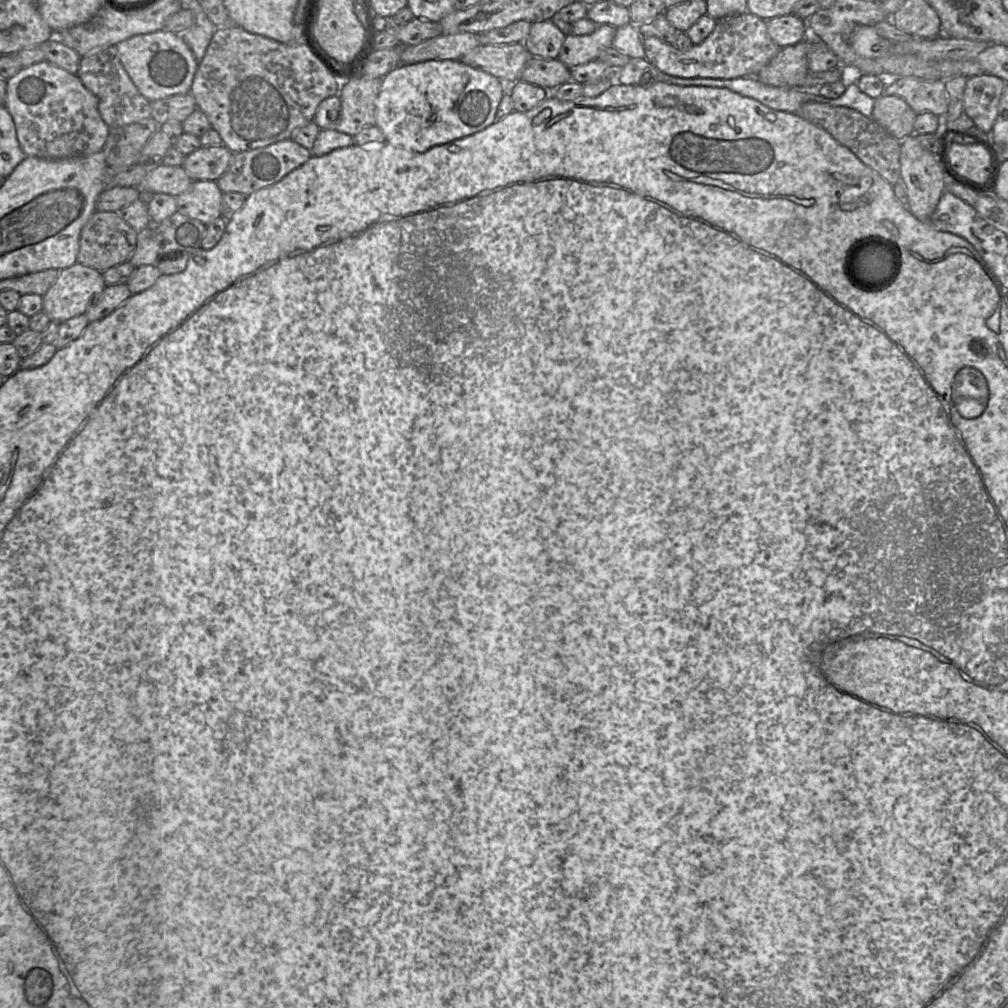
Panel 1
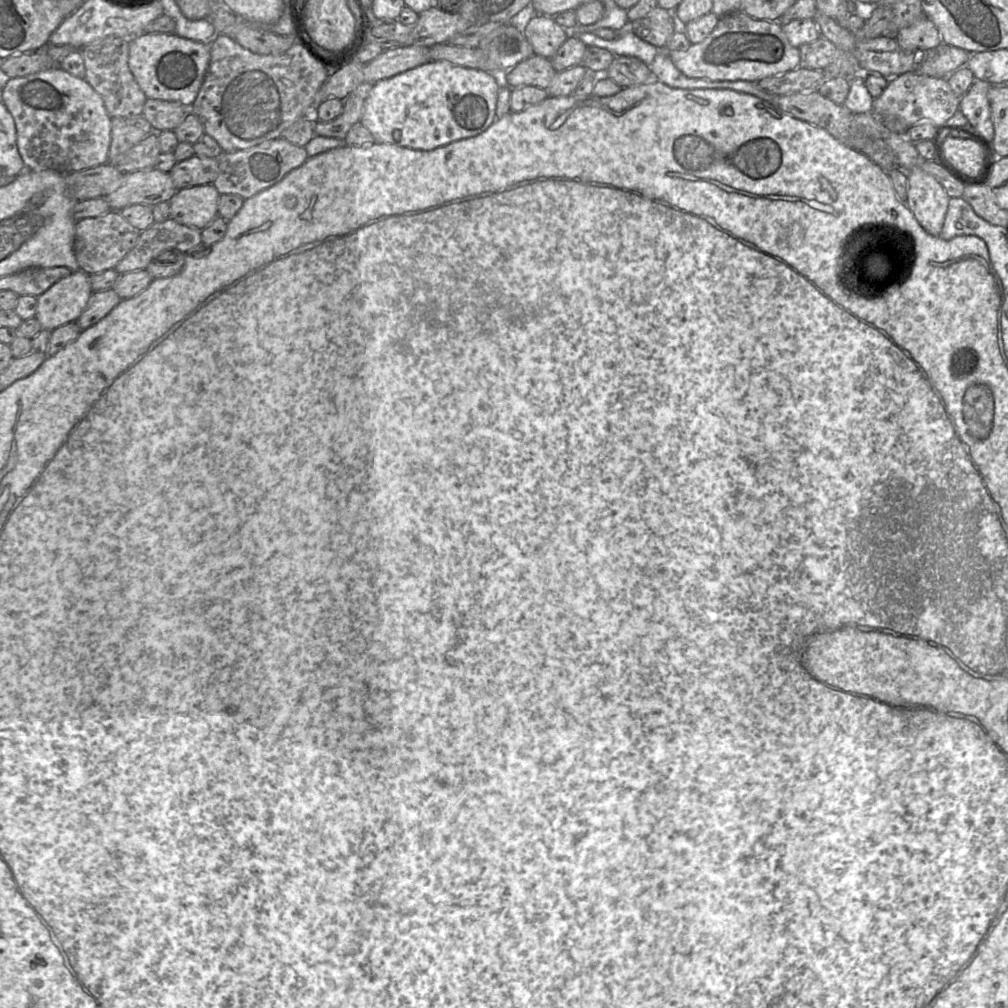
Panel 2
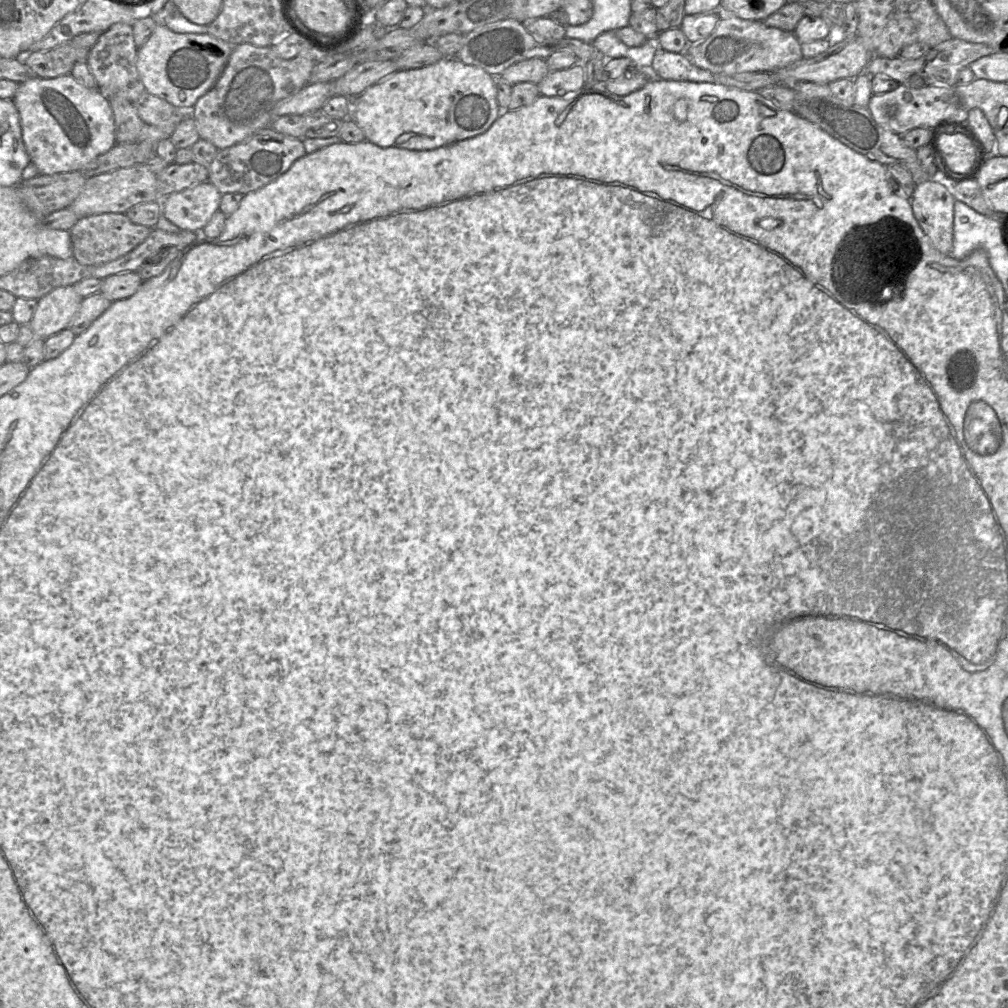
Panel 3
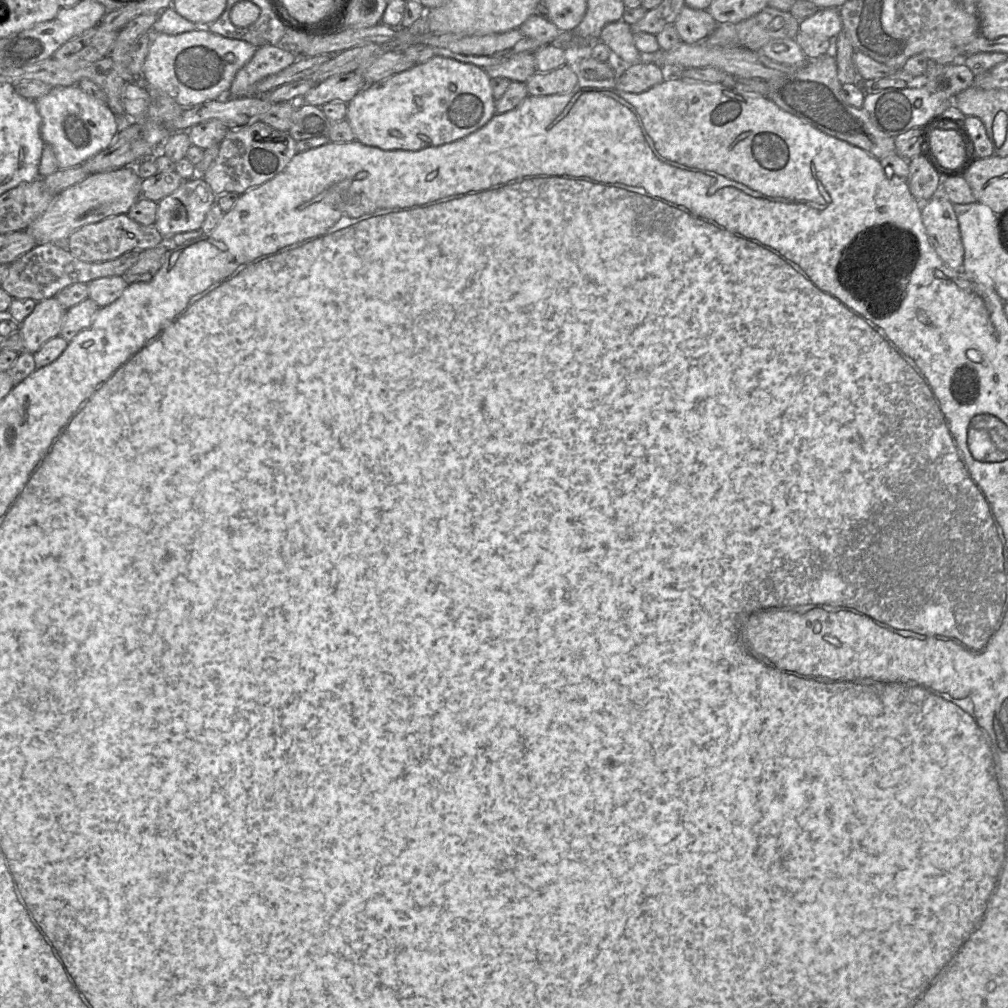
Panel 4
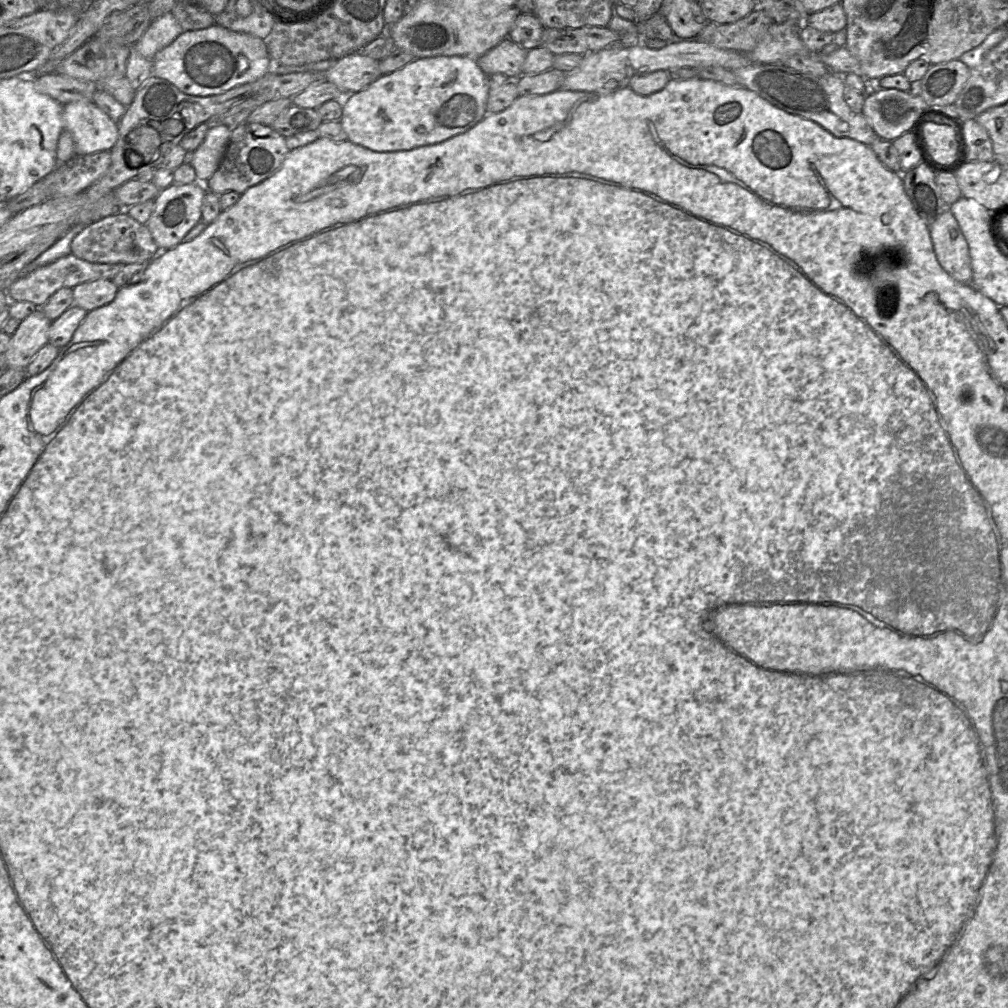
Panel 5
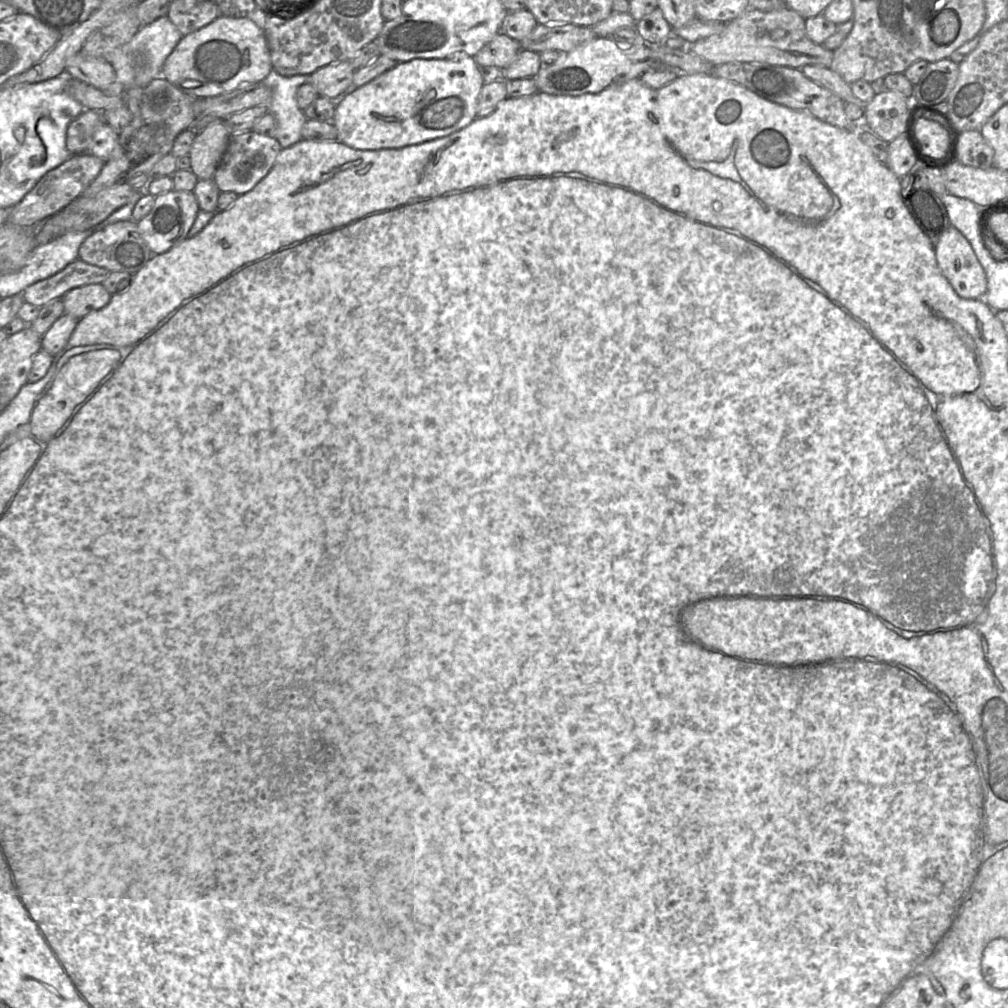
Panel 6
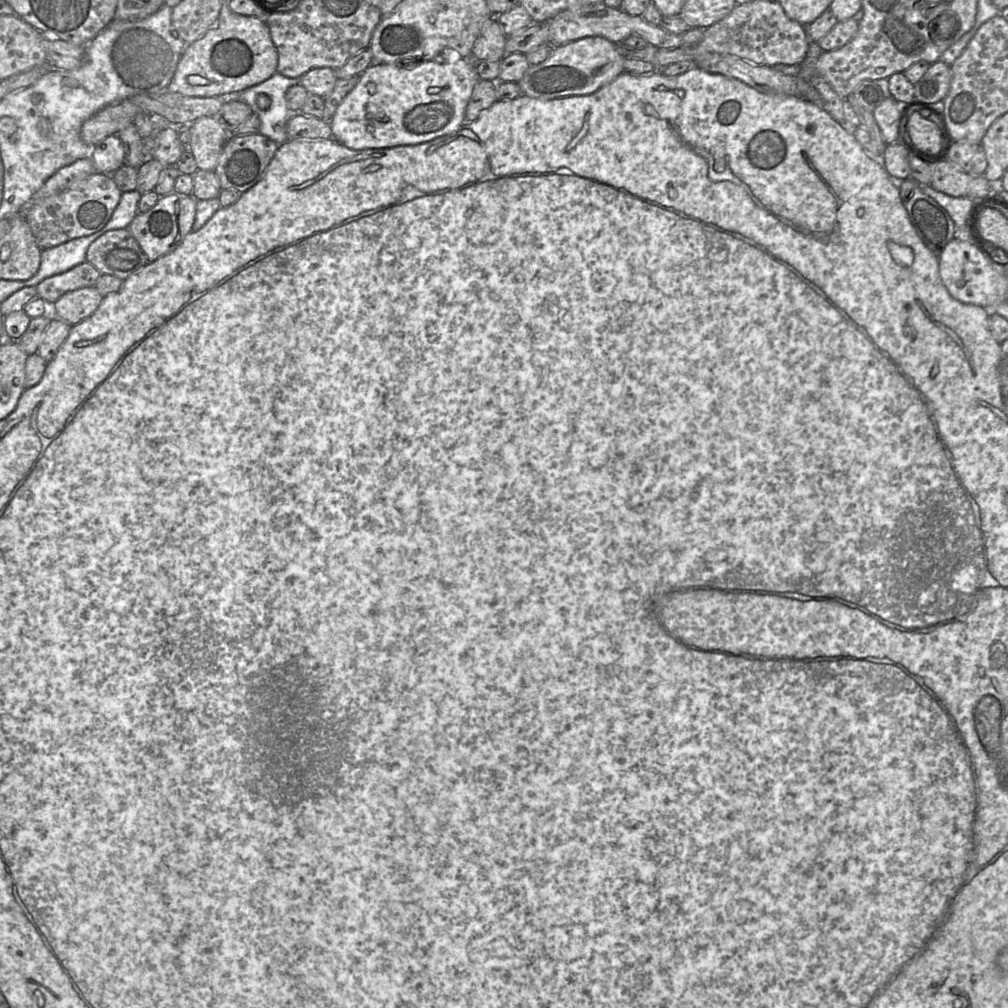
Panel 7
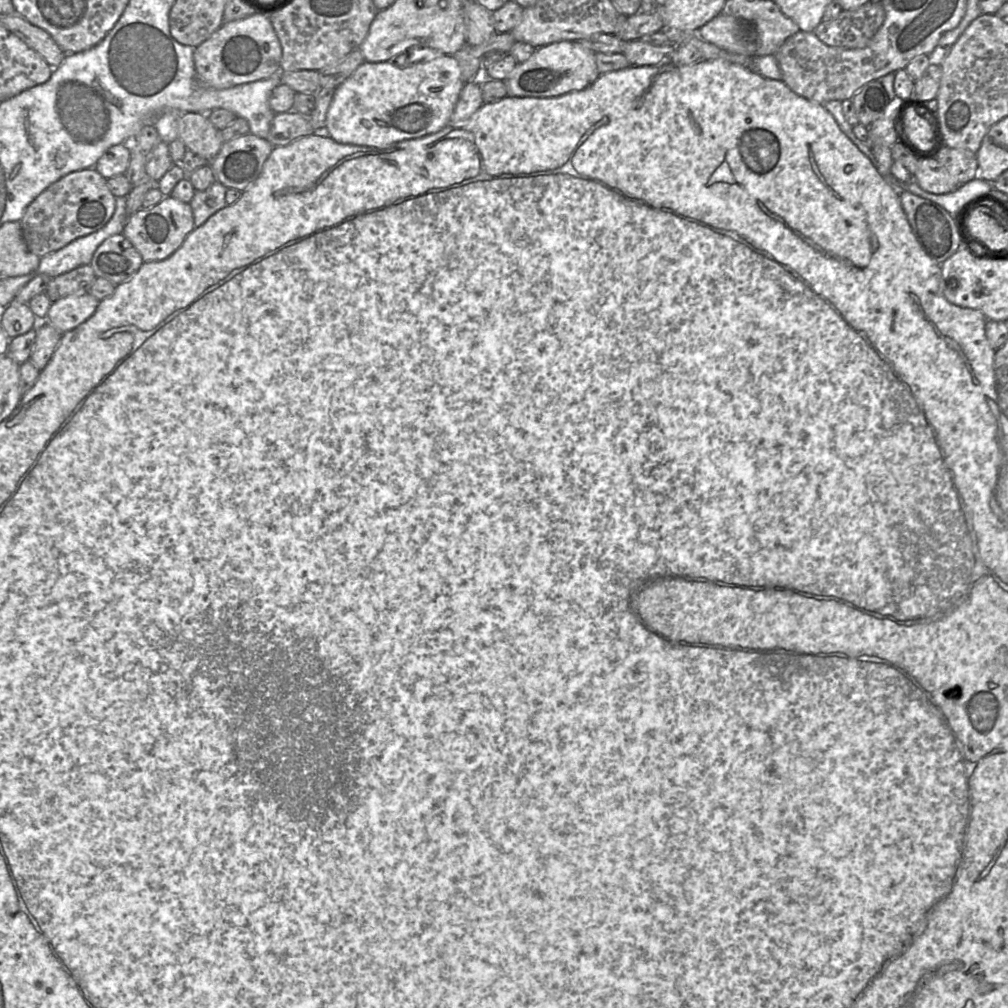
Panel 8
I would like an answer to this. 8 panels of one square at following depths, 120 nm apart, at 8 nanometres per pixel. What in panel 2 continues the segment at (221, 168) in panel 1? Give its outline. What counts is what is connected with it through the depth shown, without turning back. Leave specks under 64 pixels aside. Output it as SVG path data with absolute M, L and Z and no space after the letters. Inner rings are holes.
M193 155L188 159L177 162L169 174L177 190L213 184L219 175L219 160Z

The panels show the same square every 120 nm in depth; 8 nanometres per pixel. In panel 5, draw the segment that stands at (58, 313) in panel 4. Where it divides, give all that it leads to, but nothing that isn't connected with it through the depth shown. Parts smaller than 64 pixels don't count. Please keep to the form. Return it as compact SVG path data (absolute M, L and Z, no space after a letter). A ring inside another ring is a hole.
M40 308L20 322L14 334L11 335L10 347L4 353L8 368L26 369L38 351L49 343L48 332L51 322Z

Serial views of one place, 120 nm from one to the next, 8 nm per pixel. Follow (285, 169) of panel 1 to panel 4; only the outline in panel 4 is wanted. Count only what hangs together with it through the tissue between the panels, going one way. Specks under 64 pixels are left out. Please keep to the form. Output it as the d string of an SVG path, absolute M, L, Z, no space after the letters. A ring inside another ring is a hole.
M262 121L248 127L232 128L220 143L216 159L200 176L217 196L224 193L242 195L281 173L297 153L296 142L288 132L276 130Z

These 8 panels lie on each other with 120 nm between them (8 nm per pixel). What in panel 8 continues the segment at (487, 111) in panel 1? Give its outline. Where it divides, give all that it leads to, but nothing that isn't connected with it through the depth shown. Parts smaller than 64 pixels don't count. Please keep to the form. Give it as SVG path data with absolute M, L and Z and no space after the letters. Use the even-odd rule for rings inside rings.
M441 55L406 68L398 68L389 61L365 61L335 89L324 132L338 143L378 148L437 133L450 124L465 83L461 68L452 55Z

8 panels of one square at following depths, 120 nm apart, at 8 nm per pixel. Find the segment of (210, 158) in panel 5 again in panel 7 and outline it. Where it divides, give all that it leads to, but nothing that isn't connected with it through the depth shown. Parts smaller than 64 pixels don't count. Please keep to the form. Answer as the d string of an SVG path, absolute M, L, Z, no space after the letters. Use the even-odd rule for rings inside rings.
M200 117L191 124L190 150L199 170L214 171L229 137L214 117Z

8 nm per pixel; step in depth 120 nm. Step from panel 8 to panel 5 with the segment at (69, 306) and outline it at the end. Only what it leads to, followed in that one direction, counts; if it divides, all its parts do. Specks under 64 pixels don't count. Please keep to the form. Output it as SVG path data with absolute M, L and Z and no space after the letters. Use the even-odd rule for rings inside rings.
M109 279L84 282L73 288L73 305L92 311L112 302L118 289Z

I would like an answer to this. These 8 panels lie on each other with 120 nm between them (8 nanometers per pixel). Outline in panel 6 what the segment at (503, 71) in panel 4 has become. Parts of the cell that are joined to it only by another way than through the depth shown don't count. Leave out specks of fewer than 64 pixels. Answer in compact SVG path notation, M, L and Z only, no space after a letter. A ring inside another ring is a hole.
M499 32L473 58L479 67L505 69L514 62L520 50L519 42Z

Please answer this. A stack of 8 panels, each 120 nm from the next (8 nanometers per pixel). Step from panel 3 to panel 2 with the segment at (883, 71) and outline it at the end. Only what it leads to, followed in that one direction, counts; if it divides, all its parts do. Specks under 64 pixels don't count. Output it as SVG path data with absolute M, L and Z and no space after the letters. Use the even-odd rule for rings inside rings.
M941 42L937 47L922 52L922 61L915 72L931 77L947 78L966 65L970 54L964 49Z

